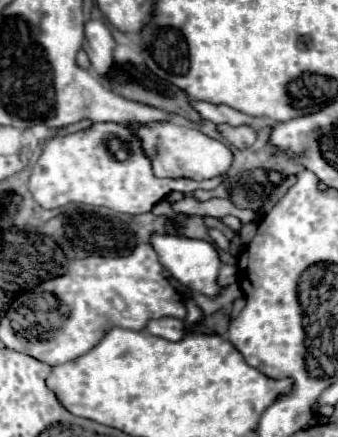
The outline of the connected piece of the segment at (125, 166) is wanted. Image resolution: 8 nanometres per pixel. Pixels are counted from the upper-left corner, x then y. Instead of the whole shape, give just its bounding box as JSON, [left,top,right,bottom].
[29,123,225,215]

